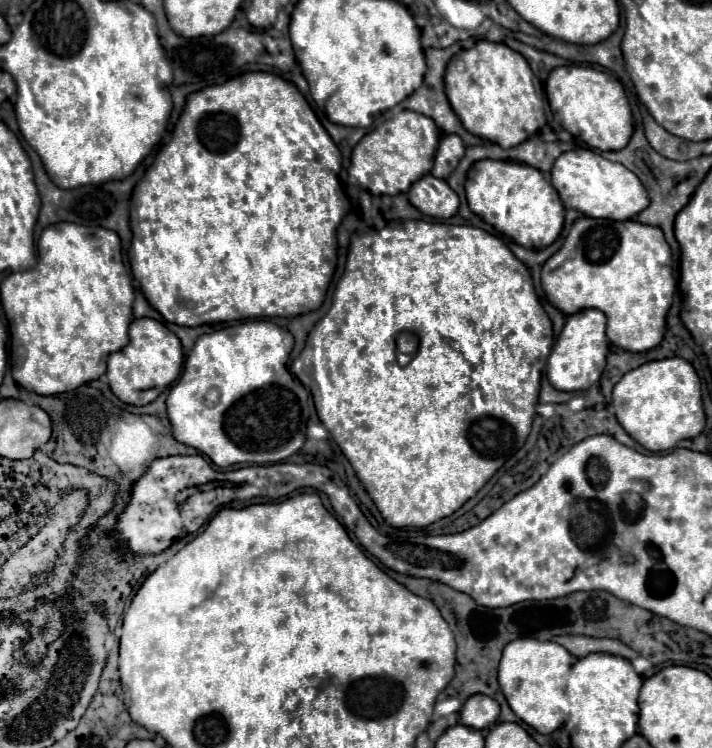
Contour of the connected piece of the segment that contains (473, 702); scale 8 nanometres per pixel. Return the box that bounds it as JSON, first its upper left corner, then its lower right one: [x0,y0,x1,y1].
[460,694,500,730]

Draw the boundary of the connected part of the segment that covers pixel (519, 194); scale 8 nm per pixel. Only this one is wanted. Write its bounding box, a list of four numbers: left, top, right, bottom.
[466,160,564,250]

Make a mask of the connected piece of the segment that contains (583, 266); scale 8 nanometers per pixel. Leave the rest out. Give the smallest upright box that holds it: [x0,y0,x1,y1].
[542,216,676,352]

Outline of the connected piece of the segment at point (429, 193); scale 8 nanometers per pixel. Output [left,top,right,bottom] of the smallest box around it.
[406,174,458,220]

